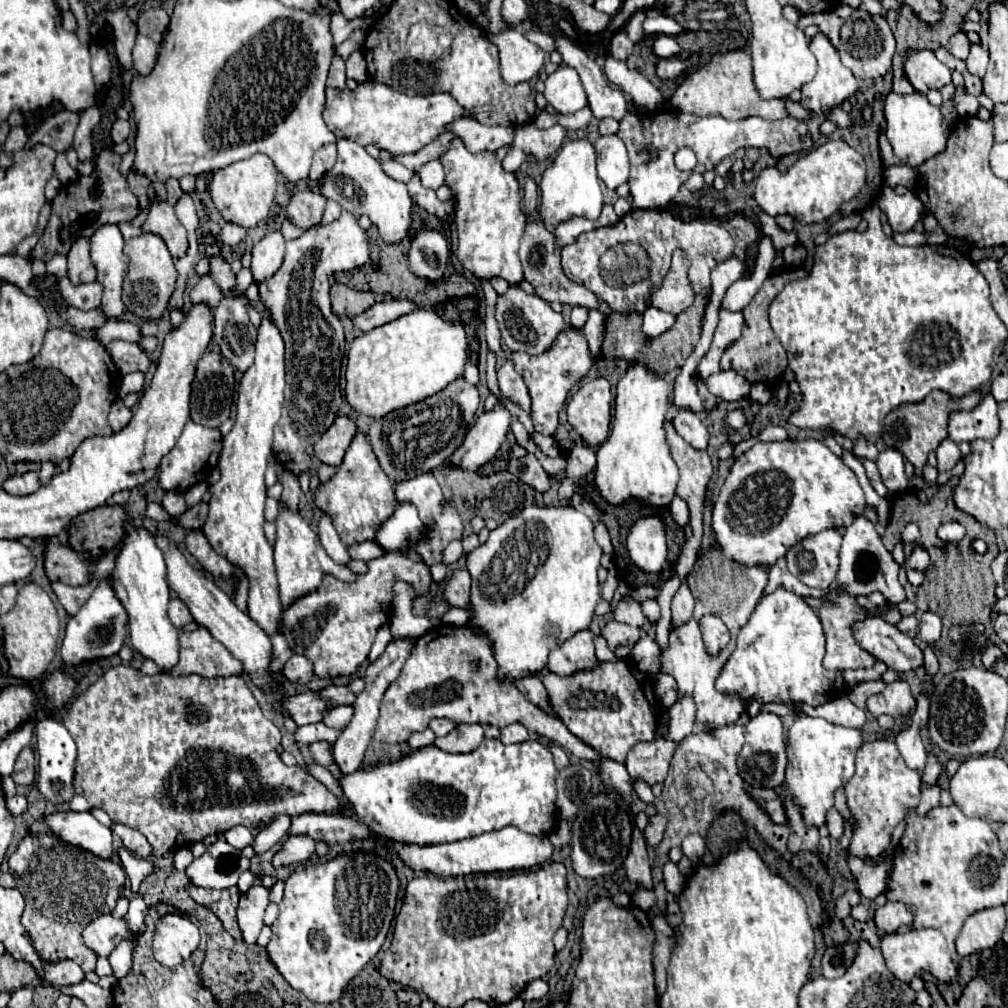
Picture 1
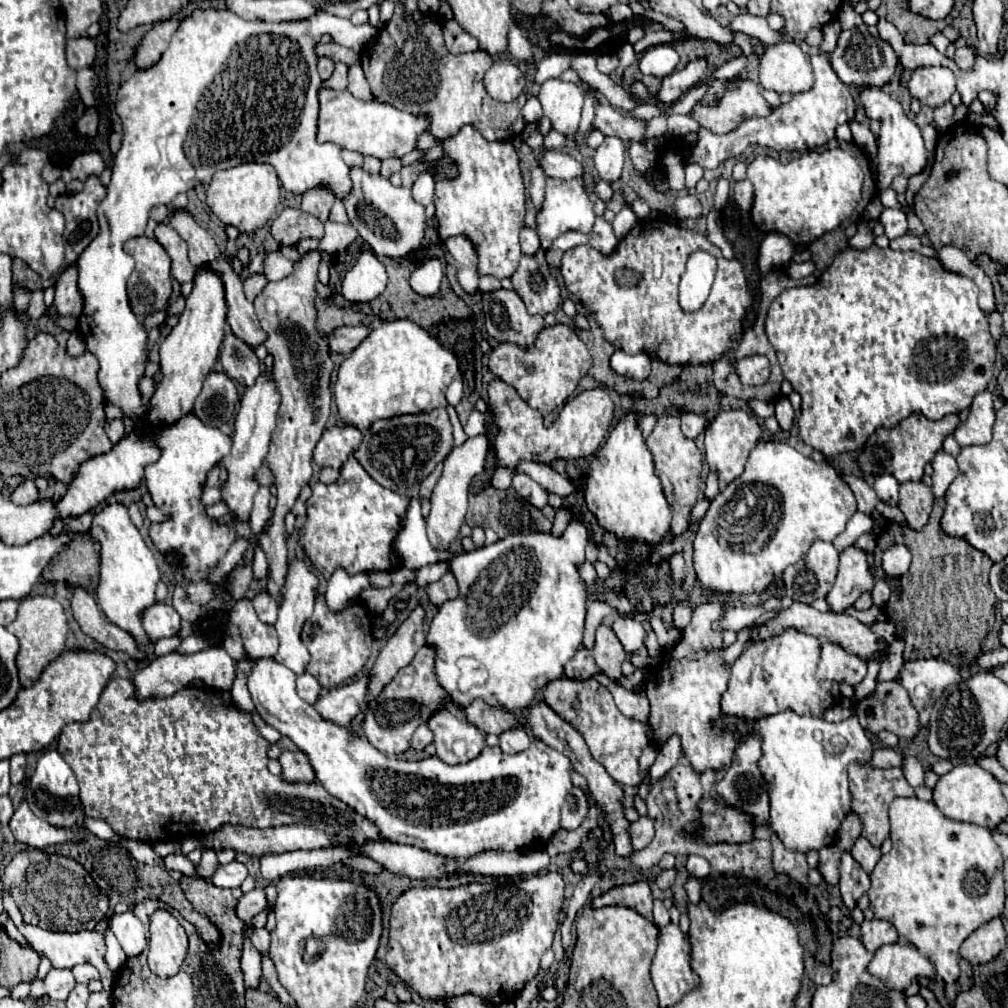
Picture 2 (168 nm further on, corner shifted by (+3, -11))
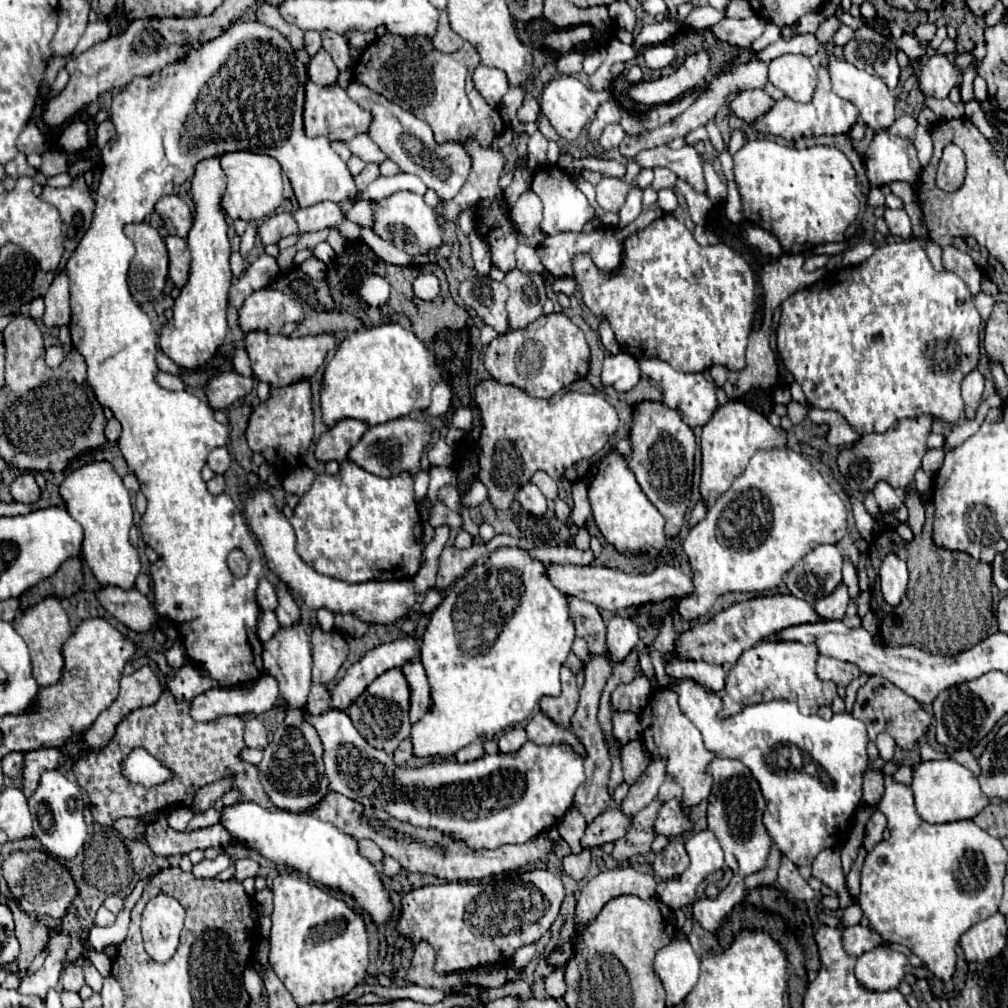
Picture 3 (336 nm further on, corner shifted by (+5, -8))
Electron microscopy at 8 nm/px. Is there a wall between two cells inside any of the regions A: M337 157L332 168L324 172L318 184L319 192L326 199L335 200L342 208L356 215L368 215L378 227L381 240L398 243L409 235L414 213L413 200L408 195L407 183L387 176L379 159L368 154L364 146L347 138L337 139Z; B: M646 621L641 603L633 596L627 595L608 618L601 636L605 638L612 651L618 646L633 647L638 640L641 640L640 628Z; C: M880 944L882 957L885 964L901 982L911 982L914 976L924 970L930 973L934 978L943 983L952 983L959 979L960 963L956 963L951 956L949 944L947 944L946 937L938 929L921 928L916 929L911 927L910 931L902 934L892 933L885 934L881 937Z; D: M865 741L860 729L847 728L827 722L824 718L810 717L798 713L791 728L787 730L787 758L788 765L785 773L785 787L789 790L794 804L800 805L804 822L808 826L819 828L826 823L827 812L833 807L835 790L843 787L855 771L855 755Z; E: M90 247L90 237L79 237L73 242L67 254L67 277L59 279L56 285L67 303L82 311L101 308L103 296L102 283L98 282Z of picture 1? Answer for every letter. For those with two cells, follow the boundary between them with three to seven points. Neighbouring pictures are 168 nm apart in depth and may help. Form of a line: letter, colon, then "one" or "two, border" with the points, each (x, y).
A: one
B: two, border (610, 617), (625, 623), (639, 628)
C: one
D: one
E: two, border (68, 276), (74, 284), (97, 279)

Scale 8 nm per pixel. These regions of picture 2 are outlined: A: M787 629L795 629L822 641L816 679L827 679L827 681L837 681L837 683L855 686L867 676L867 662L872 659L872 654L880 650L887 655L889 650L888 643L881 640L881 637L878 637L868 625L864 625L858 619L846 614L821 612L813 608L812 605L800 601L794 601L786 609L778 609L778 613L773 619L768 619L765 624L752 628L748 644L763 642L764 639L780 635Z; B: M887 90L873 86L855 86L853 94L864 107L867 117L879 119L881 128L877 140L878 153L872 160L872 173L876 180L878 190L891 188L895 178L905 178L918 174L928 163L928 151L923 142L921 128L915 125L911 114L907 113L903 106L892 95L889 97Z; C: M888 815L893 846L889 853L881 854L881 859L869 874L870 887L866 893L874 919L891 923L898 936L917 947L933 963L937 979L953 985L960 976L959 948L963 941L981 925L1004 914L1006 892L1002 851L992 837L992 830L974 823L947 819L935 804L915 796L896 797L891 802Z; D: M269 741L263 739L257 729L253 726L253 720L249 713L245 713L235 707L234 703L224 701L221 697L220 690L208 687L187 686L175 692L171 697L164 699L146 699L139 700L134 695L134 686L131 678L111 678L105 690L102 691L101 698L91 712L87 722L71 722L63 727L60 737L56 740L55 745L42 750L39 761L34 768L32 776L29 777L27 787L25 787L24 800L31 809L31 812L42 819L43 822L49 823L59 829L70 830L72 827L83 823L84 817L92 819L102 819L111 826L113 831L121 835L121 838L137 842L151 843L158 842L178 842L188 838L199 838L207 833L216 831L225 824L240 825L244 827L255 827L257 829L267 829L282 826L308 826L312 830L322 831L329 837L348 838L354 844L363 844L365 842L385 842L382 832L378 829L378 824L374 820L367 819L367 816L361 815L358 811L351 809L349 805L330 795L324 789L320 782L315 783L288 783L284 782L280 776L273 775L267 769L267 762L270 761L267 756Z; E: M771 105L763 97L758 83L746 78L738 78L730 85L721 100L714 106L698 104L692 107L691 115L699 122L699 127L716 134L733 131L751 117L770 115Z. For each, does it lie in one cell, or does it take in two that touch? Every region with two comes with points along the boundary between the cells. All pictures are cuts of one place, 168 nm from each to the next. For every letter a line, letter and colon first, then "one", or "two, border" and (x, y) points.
A: two, border (822, 641), (828, 640), (836, 645), (843, 646), (850, 653), (859, 656), (866, 662)
B: one
C: one
D: two, border (54, 746), (74, 774), (78, 785), (78, 797), (85, 816)
E: one

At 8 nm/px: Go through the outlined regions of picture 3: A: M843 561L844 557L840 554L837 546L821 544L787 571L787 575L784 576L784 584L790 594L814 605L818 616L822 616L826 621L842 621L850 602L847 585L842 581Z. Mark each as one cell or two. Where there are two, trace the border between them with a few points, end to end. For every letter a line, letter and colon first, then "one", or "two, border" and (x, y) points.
A: two, border (842, 581), (827, 595), (814, 604)

